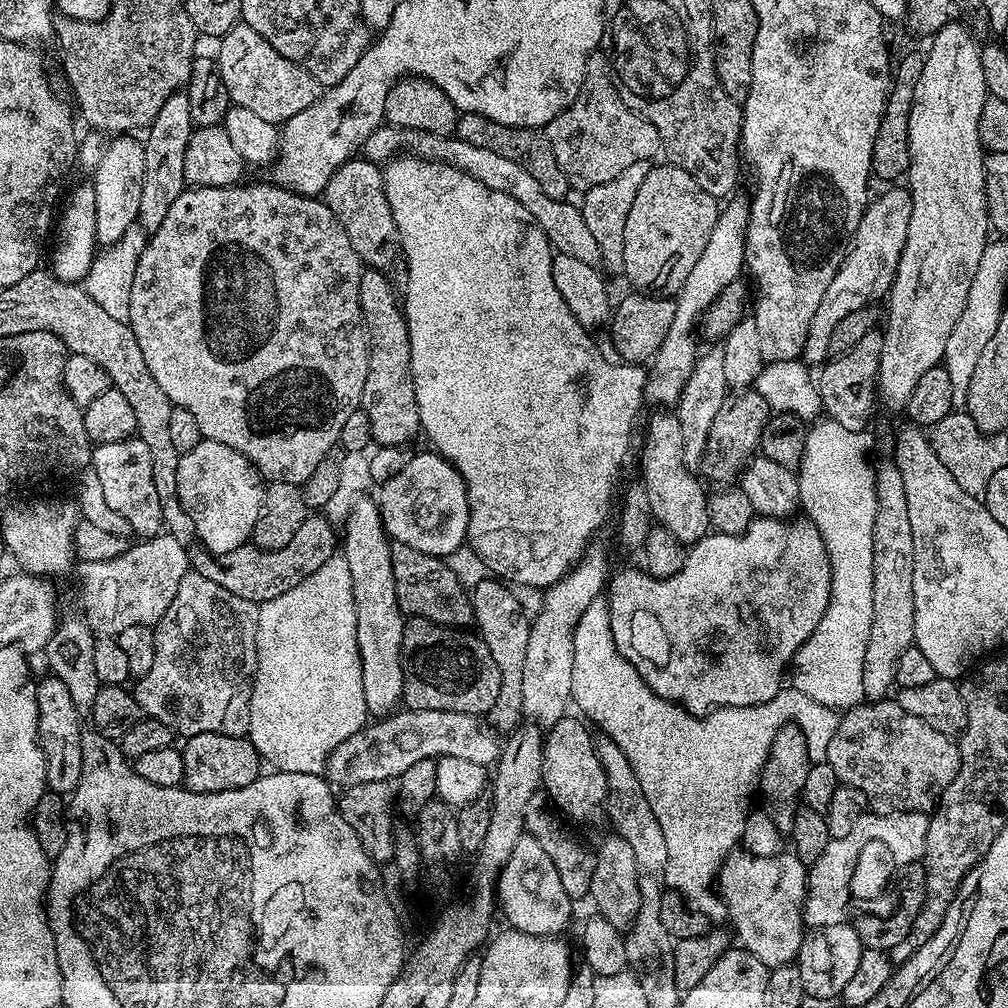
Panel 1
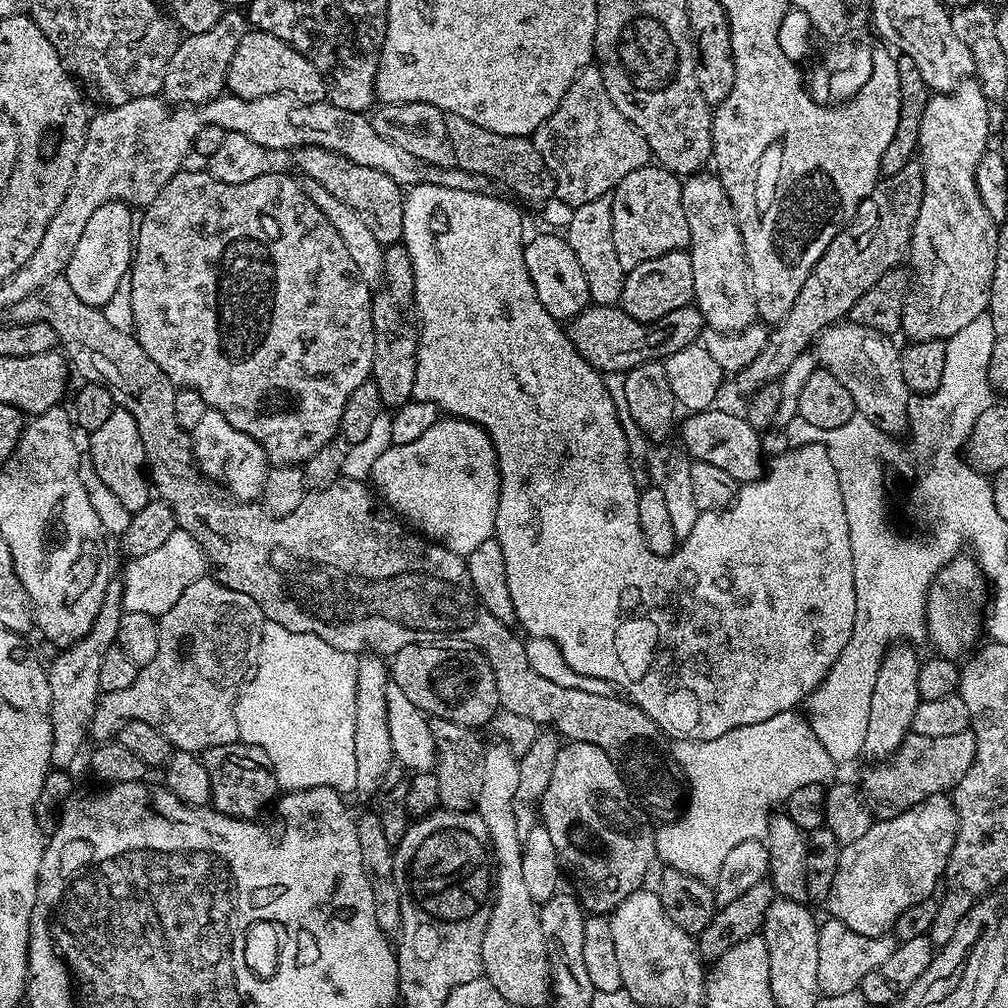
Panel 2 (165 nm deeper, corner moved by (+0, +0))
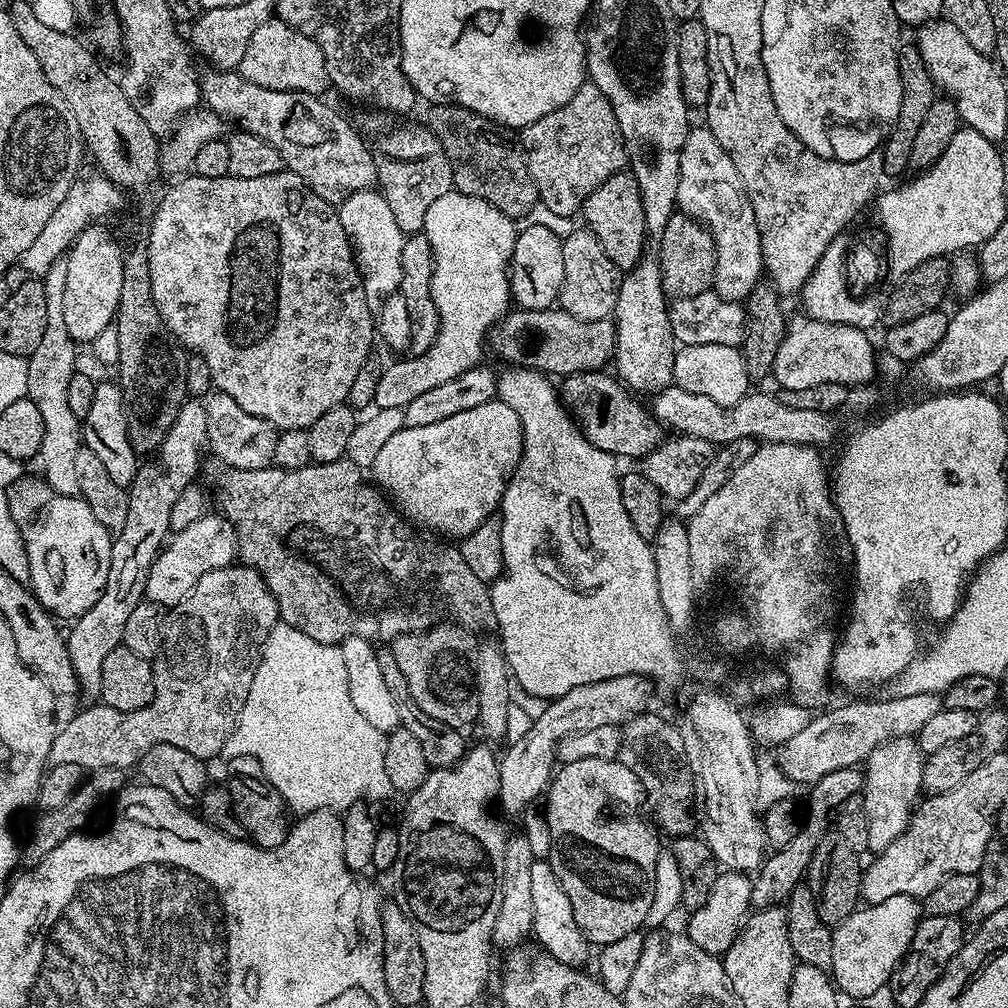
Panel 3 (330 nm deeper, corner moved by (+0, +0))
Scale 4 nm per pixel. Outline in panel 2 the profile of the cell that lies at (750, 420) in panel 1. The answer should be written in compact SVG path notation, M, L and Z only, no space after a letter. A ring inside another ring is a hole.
M916 158L906 162L898 174L876 181L874 190L870 190L868 197L858 206L852 221L836 235L830 246L826 246L826 254L822 254L814 270L810 270L810 278L806 278L798 298L794 298L790 314L769 331L766 346L752 357L750 366L735 373L734 380L745 388L745 393L751 394L764 384L779 382L786 370L790 370L794 358L807 351L820 333L841 323L854 302L858 302L858 298L862 298L862 294L866 294L886 270L899 268L905 263L912 246L914 222L918 210L922 210L923 189L922 166Z

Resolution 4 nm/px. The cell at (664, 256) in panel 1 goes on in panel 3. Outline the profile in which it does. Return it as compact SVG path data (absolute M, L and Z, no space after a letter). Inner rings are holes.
M631 170L615 172L598 190L594 190L584 199L582 209L583 223L602 242L602 250L610 254L610 262L622 270L635 266L646 252L646 218L642 210L642 198L638 190L638 182Z

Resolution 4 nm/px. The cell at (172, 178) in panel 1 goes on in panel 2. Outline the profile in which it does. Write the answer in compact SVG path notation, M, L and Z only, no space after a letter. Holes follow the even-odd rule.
M225 11L222 18L218 18L218 22L214 22L214 26L210 26L210 30L202 30L202 34L188 34L180 41L180 45L174 50L174 58L170 58L170 62L166 66L166 78L164 79L164 90L162 93L163 99L172 106L183 106L186 104L204 104L208 100L216 100L225 91L228 82L228 71L230 70L230 58L234 58L234 50L238 50L238 42L242 42L246 31L246 16L243 11L232 12Z

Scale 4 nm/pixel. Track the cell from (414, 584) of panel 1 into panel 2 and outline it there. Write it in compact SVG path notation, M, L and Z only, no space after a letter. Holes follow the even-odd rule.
M61 278L59 280L46 282L44 286L38 290L34 290L34 294L30 294L28 298L22 298L22 302L14 302L14 306L7 309L6 316L9 316L7 319L14 324L46 322L46 326L50 326L50 330L54 330L57 341L62 345L62 348L64 344L65 349L63 348L63 351L66 353L67 359L70 361L75 375L77 372L78 375L84 376L80 378L83 378L87 383L106 386L110 390L110 394L113 398L116 399L117 405L125 408L130 414L134 414L134 422L138 422L138 434L142 438L142 446L144 447L146 471L150 477L150 484L154 489L155 495L159 497L159 499L167 502L170 506L170 510L174 510L177 529L186 534L190 534L196 539L198 546L204 552L204 559L207 567L210 569L211 575L215 580L230 590L238 590L238 594L246 594L246 598L254 598L254 602L258 602L258 606L262 610L265 621L277 624L278 626L286 626L286 630L312 632L318 638L325 640L330 646L334 646L343 652L350 652L353 654L360 654L365 650L369 650L374 654L391 654L411 644L430 644L434 648L455 648L457 652L466 652L469 650L478 652L481 656L486 658L490 670L494 670L494 682L496 683L498 698L500 699L503 711L509 712L510 714L519 714L522 718L530 718L530 722L534 722L538 726L551 726L565 741L571 742L577 740L578 742L590 742L590 746L598 746L598 750L602 750L614 761L616 767L619 768L621 773L626 777L627 783L639 793L639 803L643 805L649 813L655 814L655 812L657 812L658 815L664 816L660 818L668 818L685 803L686 781L684 779L684 771L680 769L678 761L672 757L672 749L669 741L666 739L664 733L660 731L656 723L653 722L637 704L633 704L632 701L627 698L621 698L621 700L619 700L616 696L607 696L606 693L600 692L601 690L593 690L590 688L567 688L566 686L558 686L557 683L550 682L547 678L542 678L537 671L532 670L530 668L529 659L526 658L526 650L524 649L525 641L516 637L515 634L511 632L513 629L509 627L509 625L503 624L498 618L494 618L494 614L490 614L490 610L486 610L486 606L482 606L482 602L478 598L478 594L470 582L467 559L458 554L454 554L450 550L446 550L441 544L433 544L431 540L417 534L415 531L409 530L403 523L397 522L391 515L388 515L389 517L383 516L383 514L380 513L381 505L378 503L373 489L369 487L365 481L346 480L341 478L325 488L310 490L302 498L301 504L298 505L295 510L290 510L290 514L286 514L285 516L273 516L271 512L267 512L259 503L235 499L229 496L225 488L221 488L220 485L215 484L213 480L208 479L208 477L200 471L200 467L196 465L196 456L192 453L192 437L185 428L180 428L178 426L178 418L174 415L174 394L178 391L176 385L170 382L170 378L166 378L166 374L162 374L162 370L158 370L156 363L150 359L150 354L146 354L146 350L142 350L142 346L137 342L132 332L123 332L122 330L118 330L118 326L110 326L110 322L106 322L106 318L101 309L90 306L86 302L82 302L82 298L78 298L78 294L74 294L74 290L70 287L70 282L68 280Z

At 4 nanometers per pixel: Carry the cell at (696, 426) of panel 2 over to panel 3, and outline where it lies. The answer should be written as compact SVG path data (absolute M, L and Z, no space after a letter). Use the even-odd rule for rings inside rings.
M607 371L576 372L563 377L558 391L565 408L572 413L581 432L598 450L606 450L611 456L649 456L664 439L665 429L647 407L639 404L637 397L615 375Z

